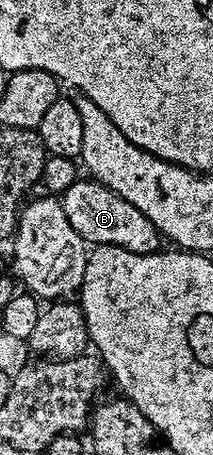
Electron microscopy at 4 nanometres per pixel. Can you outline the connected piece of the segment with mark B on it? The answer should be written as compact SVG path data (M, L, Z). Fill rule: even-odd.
M78 178L67 190L60 193L63 214L67 214L67 222L85 240L86 245L114 244L123 250L131 250L135 254L147 254L158 251L162 247L163 237L157 227L147 218L147 214L135 210L131 202L119 198L115 190L107 190L99 181L92 178Z

